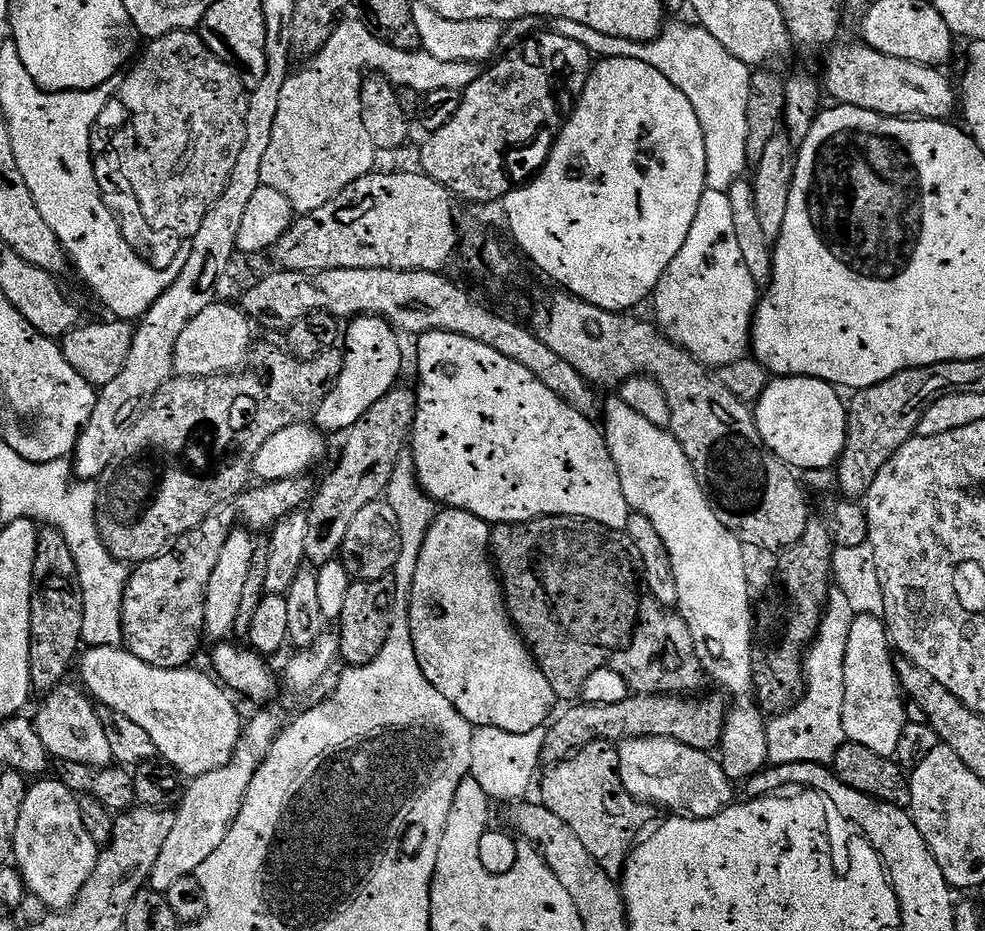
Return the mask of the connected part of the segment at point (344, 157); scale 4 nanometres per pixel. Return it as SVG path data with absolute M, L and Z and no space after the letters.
M359 19L337 23L330 34L330 42L322 46L319 54L307 61L305 68L300 68L289 75L286 86L282 86L282 98L278 101L278 114L274 114L274 131L270 138L270 147L262 158L261 185L270 190L278 190L278 194L286 194L296 214L307 214L318 210L318 206L326 206L330 198L342 194L346 186L350 186L358 178L367 176L377 167L378 149L370 142L370 134L366 134L366 125L362 122L362 86L366 70L384 76L397 89L409 88L422 94L430 90L454 90L463 93L476 80L477 65L470 62L442 62L442 58L434 58L434 54L417 50L407 52L401 48L391 48Z

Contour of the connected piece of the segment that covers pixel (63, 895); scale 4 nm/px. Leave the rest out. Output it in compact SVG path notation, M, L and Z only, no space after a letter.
M40 778L29 787L26 802L22 802L22 814L18 814L18 830L14 830L14 867L24 880L25 889L32 892L48 907L48 910L68 908L78 898L82 886L94 872L94 866L100 857L101 845L94 842L86 830L79 809L80 801L77 793L64 785L63 779L48 780Z

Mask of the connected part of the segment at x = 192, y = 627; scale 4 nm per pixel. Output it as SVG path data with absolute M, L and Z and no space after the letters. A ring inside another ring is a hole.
M220 514L207 516L201 524L194 526L194 530L176 537L170 547L160 555L131 569L122 602L123 647L142 658L142 662L159 668L182 668L195 661L192 659L200 648L200 639L203 641L206 636L204 599L210 586L210 574L214 574L214 565L222 554L222 546L226 546L229 531L230 525L220 517Z

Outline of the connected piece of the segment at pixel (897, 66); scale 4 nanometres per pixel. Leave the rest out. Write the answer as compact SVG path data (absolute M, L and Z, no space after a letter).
M856 42L853 48L836 46L827 53L828 61L824 64L822 84L833 96L833 101L849 104L862 110L877 112L883 116L898 116L914 120L948 120L951 112L958 108L958 88L943 76L941 69L936 66L906 62L902 58L890 58L890 54L882 54L878 50L869 48L863 42Z

